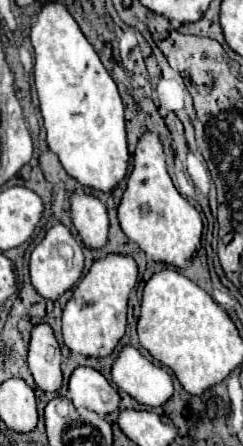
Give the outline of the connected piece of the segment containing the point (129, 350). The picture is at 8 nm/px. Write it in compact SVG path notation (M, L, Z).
M124 346L112 364L112 382L144 406L162 406L174 392L170 374L146 360L134 346Z

